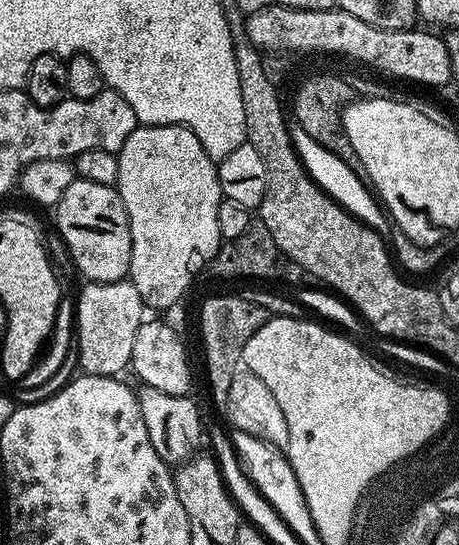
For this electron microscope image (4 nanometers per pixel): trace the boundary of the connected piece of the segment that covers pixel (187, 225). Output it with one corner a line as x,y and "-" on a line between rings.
178,123
173,125
161,125
160,127
148,127
146,125
136,126
135,132
128,137
125,145
117,153
119,160
119,172
117,173
117,190
121,201
127,210
129,217
129,225
131,226
131,270
129,272
129,282
135,286
137,293
141,297
141,301
148,308
159,307
166,309
169,305
180,302
184,297
183,294
191,287
191,282
195,279
195,274
202,269
203,266
210,264
214,260
216,253
219,252
221,240
219,230
217,229
217,209
224,199
223,190
219,184
219,168
216,160
209,157
209,153
205,153
205,149
201,145
201,141
190,131
188,127
184,127

